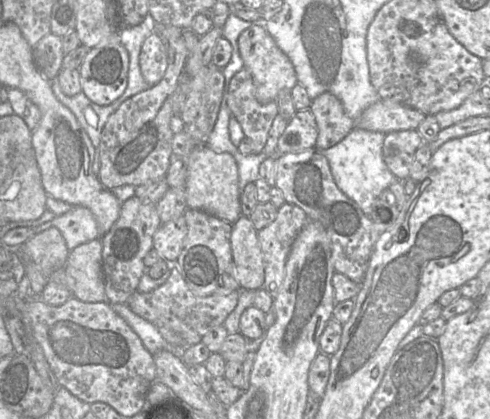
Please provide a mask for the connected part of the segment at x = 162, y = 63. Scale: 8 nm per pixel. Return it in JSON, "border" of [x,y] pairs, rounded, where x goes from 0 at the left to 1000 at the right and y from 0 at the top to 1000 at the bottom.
{"border":[[[312,76],[298,91],[284,150],[288,177],[306,208],[331,191],[343,160],[343,117],[324,81]]]}

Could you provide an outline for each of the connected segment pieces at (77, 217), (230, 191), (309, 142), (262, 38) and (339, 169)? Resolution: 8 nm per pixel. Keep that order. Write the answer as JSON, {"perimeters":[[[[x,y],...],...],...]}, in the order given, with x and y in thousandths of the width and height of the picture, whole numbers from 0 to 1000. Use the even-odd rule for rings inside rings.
{"perimeters":[[[[151,492],[137,508],[114,516],[108,525],[71,544],[71,556],[88,554],[104,542],[124,551],[141,599],[169,580],[206,568],[190,508],[171,492]]],[[[378,310],[355,320],[351,363],[359,375],[367,375],[382,399],[382,494],[429,508],[478,535],[494,516],[486,394],[478,375],[467,365],[441,365],[422,344],[402,341]]],[[[635,263],[606,265],[567,334],[567,370],[643,353],[647,329],[649,303]]],[[[516,57],[498,72],[486,93],[486,110],[500,155],[498,162],[512,172],[520,205],[520,229],[531,246],[543,248],[563,241],[576,217],[594,217],[608,200],[596,148],[563,107],[537,57]]],[[[722,303],[720,310],[714,313],[714,317],[698,334],[694,337],[690,344],[682,346],[680,351],[657,360],[661,372],[667,377],[671,394],[673,394],[673,403],[682,425],[682,432],[688,442],[688,446],[714,475],[718,475],[731,492],[733,496],[739,501],[739,506],[753,516],[757,508],[757,499],[759,499],[759,487],[763,482],[763,477],[778,463],[780,456],[784,456],[788,449],[792,449],[796,442],[808,437],[810,432],[827,432],[827,430],[814,430],[812,425],[808,425],[798,411],[796,406],[790,401],[784,382],[782,382],[782,341],[786,334],[786,317],[780,315],[765,315],[765,313],[753,313],[753,310],[745,310],[745,308],[737,308],[737,305],[729,305]]]]}

